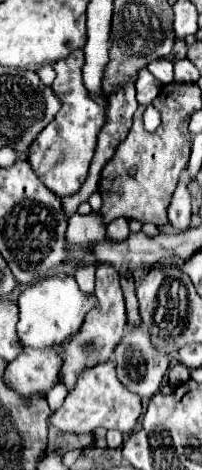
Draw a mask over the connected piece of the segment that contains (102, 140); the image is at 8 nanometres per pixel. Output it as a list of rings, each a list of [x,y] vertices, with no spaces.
[[[129,80],[129,82],[125,82],[125,84],[119,84],[119,86],[115,88],[115,92],[109,94],[107,120],[105,120],[105,124],[103,124],[103,128],[101,128],[101,132],[99,132],[99,136],[97,136],[97,148],[95,148],[95,156],[93,156],[91,166],[89,166],[89,176],[87,176],[85,184],[81,186],[81,190],[79,190],[77,194],[61,198],[61,204],[63,204],[63,210],[65,210],[67,218],[73,216],[73,214],[77,212],[77,206],[79,206],[83,200],[87,200],[87,198],[91,196],[91,192],[97,190],[103,164],[107,164],[107,160],[111,160],[111,154],[115,152],[115,146],[119,146],[119,142],[123,140],[123,136],[127,136],[127,132],[129,132],[129,128],[131,128],[131,116],[133,116],[133,110],[135,110],[137,106],[139,106],[139,104],[137,104],[137,100],[135,100],[135,82],[133,82],[133,80]]]

